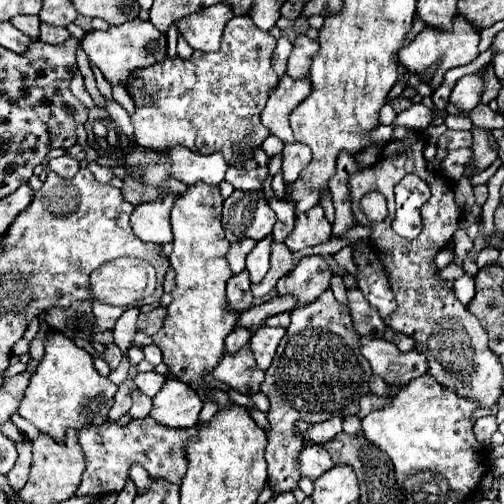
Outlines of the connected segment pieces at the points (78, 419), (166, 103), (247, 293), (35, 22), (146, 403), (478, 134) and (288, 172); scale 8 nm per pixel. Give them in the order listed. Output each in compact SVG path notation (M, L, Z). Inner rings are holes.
M49 332L47 340L45 340L45 358L41 360L41 364L37 366L35 376L31 378L29 386L23 392L23 400L19 402L19 414L29 420L37 430L53 436L53 440L61 442L65 440L65 432L67 428L83 428L85 424L101 424L107 420L107 412L113 406L113 398L115 398L115 390L117 384L113 384L109 378L101 376L95 366L93 366L93 358L87 350L79 348L71 338L63 336L61 332Z
M235 16L233 20L229 20L225 28L219 52L195 50L189 60L183 60L179 56L177 58L165 56L161 62L149 66L147 70L135 70L135 74L129 78L127 84L129 86L127 92L135 102L135 112L131 114L135 142L141 148L149 148L149 150L185 146L199 154L221 152L229 166L241 168L243 160L235 156L231 146L239 146L243 156L252 159L245 138L252 134L253 148L259 148L263 140L269 136L269 130L261 124L261 112L269 98L269 90L279 80L279 76L273 72L271 66L271 54L275 50L275 44L277 40L269 32L257 28L249 16Z
M243 270L241 274L233 274L227 280L227 300L229 308L233 308L235 312L243 312L253 306L253 294L247 270Z
M13 16L13 20L9 20L15 28L19 28L25 36L29 36L31 40L39 38L39 16Z
M133 390L133 392L131 392L131 396L133 396L133 406L131 406L129 414L131 414L131 416L135 416L135 418L145 418L145 416L149 416L151 398L149 398L149 396L145 396L143 392L137 392L137 390Z
M473 128L473 146L471 148L473 148L473 160L467 166L467 176L473 176L473 174L485 170L497 158L497 152L491 148L491 144L487 140L487 132L481 128Z
M293 142L293 144L285 144L283 148L283 174L285 174L285 182L291 184L297 180L299 172L311 162L311 150L305 144Z

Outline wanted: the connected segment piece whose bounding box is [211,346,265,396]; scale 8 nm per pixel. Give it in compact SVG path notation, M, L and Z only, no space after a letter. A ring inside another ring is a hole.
M249 346L241 348L235 354L223 354L221 362L217 364L217 368L213 368L211 374L227 386L249 396L257 394L261 382L265 380L265 372L257 368Z

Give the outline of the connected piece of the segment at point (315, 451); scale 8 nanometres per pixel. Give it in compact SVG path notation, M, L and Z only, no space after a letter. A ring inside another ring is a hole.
M317 444L303 448L297 462L301 476L307 476L311 480L319 478L323 472L327 472L333 466L333 460L329 460L329 452L325 452L325 448Z

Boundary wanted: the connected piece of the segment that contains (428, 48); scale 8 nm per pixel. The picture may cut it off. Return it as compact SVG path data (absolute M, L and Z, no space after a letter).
M455 16L453 20L453 30L439 30L439 28L431 28L425 26L423 32L417 36L417 40L407 47L402 48L397 56L398 61L403 64L410 71L410 73L417 74L419 68L429 68L429 64L439 62L437 72L433 74L433 80L429 80L431 88L439 88L443 84L443 74L451 68L457 66L465 66L469 62L473 62L479 56L479 30L465 18L465 16Z

